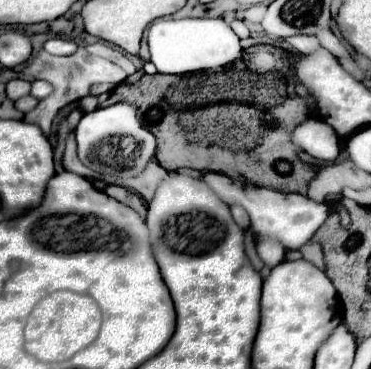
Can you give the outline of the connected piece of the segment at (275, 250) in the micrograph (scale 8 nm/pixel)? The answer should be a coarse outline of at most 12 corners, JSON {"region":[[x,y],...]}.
{"region":[[256,239],[256,251],[264,265],[284,261],[284,247],[274,239]]}

